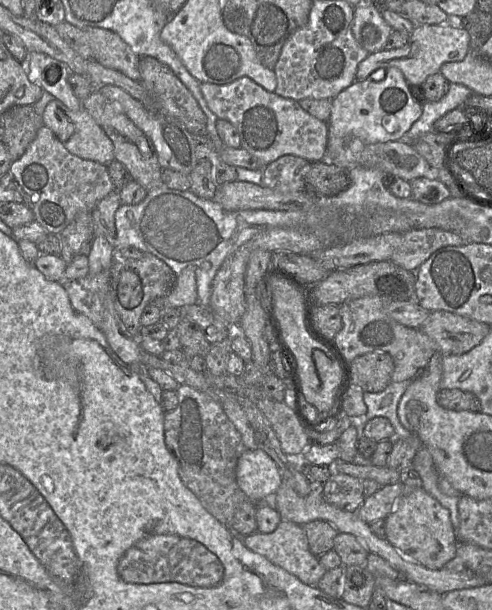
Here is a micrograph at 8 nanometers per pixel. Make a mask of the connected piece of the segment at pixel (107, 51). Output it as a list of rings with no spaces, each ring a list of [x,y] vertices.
[[[99,27],[84,30],[93,58],[106,68],[115,69],[133,81],[140,81],[139,59],[130,46],[115,32]]]

